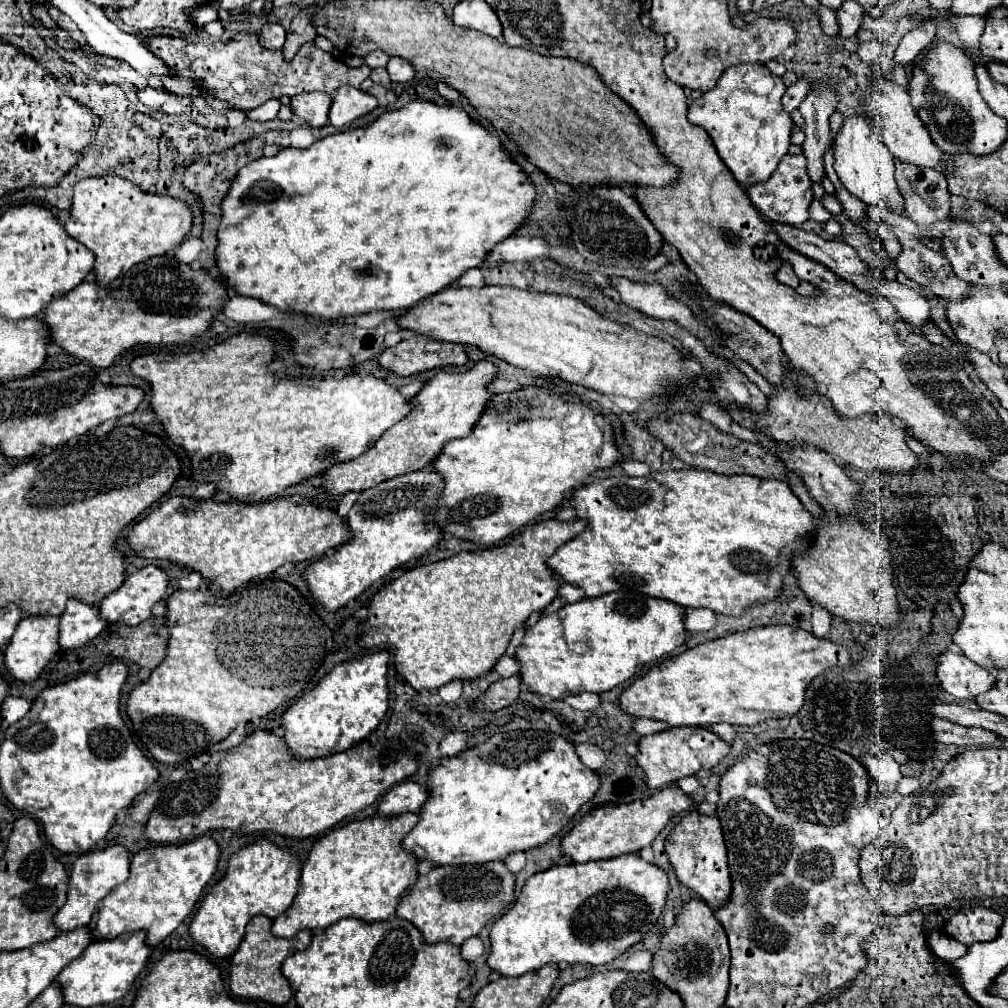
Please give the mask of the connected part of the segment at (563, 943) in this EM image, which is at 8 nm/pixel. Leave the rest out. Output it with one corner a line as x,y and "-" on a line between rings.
624,854
610,860
584,862
584,864
558,864
544,872
530,876
514,906
502,914
490,928
490,954
486,964
506,976
516,978
526,972
536,972
544,964
608,964
630,946
642,940
642,936
656,926
666,904
668,876
658,866
644,862
638,854

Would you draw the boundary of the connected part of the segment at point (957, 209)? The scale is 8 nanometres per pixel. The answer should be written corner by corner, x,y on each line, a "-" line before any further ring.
950,196
950,200
952,200
950,214
960,216
962,220
970,220
972,224
978,224
980,220
986,220
986,218
994,220
994,224
998,224
1004,218
1004,212
982,206
978,200
968,200
968,198
960,198
960,196

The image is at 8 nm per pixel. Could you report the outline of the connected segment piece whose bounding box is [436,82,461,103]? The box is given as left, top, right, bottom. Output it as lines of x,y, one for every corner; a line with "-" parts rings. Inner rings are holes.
437,82
436,88
438,93
448,102
458,102
461,98
461,94
450,88
448,85
443,82

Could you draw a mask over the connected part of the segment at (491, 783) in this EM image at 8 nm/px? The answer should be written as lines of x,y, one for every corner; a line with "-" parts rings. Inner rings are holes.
526,730
526,732
500,732
500,734
494,734
490,740
482,742
482,744
476,744
452,758
442,758
440,764
428,774
428,800
424,802
424,806
420,808
420,820
418,824
410,830
410,834
402,840
402,848
406,852
410,852
412,856
416,856
416,860
428,860
432,862
434,866
462,866
462,864
484,864
484,862
492,862
492,860
504,860
510,852
526,852
526,850
532,850
544,842
548,842
554,834
558,834
566,824
568,820
580,810
580,806
584,802
588,802
594,792
598,790
598,784
600,784
600,778
596,772
592,772
590,768
586,768
580,758
576,756
574,752
574,746
560,738
558,734
552,734
552,732
538,732
538,730

